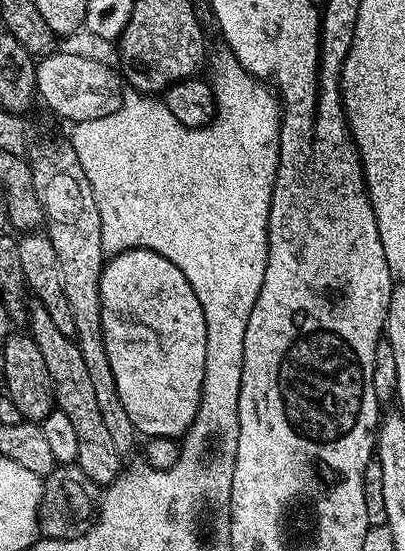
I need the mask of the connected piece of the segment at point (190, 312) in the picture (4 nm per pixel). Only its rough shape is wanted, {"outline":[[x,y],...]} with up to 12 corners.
{"outline":[[144,248],[99,282],[117,398],[182,438],[205,378],[205,310]]}

